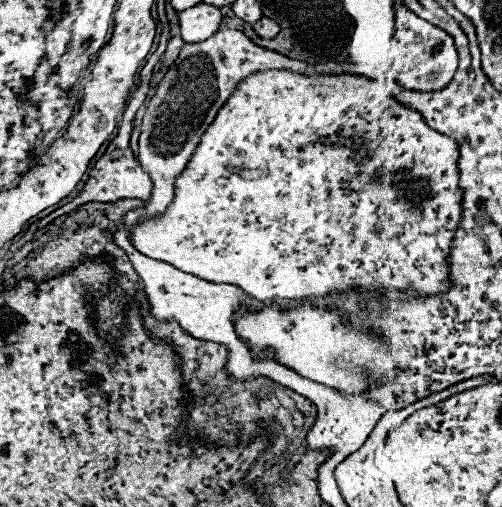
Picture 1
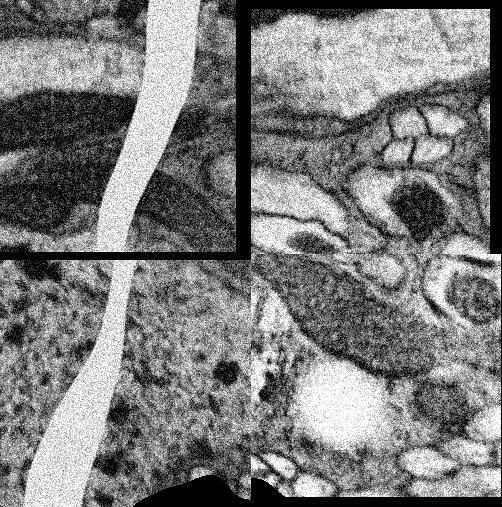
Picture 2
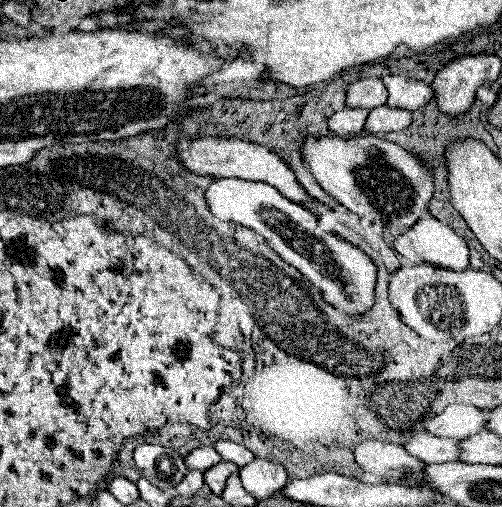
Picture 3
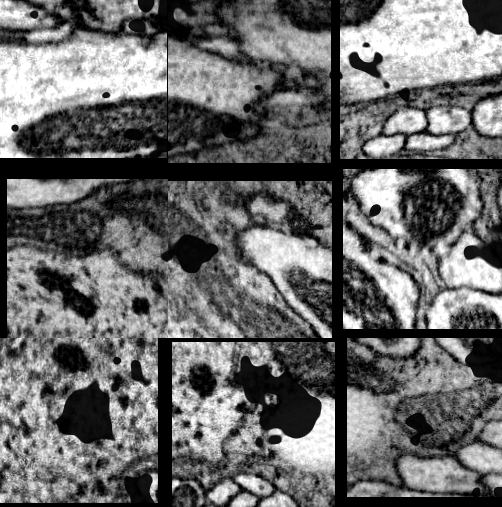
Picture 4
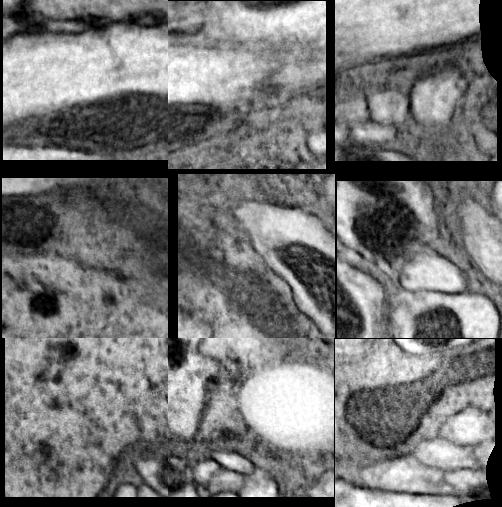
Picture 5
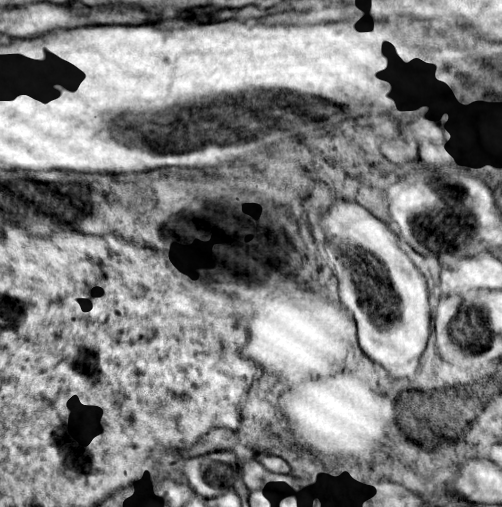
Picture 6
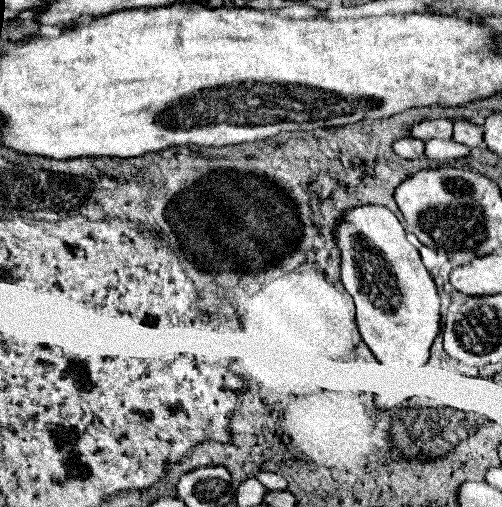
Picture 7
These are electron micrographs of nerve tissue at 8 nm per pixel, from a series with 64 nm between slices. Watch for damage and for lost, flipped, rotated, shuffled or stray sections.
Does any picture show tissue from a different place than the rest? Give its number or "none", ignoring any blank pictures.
1

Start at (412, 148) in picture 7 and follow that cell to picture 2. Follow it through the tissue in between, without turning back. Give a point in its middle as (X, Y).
(400, 150)

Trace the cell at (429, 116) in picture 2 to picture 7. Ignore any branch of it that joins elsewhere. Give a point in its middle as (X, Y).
(467, 132)

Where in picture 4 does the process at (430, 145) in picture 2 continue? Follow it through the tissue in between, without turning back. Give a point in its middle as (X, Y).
(420, 141)

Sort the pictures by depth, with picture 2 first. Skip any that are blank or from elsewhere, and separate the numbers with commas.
2, 3, 4, 5, 6, 7

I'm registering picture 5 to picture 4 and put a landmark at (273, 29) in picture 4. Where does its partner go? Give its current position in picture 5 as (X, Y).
(219, 17)

